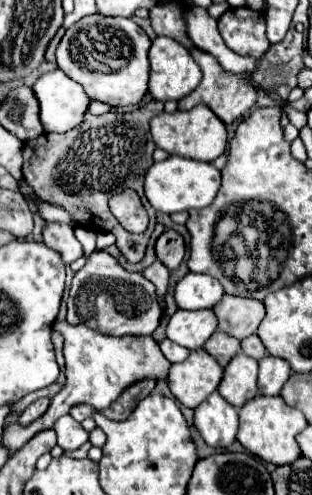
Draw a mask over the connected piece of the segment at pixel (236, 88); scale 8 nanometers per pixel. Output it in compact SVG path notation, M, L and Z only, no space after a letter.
M191 50L193 58L199 62L201 70L203 70L203 80L201 84L191 92L187 94L185 98L179 100L179 110L191 110L193 106L197 104L205 104L209 106L225 124L231 124L233 120L237 118L243 118L257 102L257 92L255 88L251 88L247 82L245 82L245 76L237 76L237 74L231 74L231 72L223 72L223 68L219 66L217 58L211 58L211 54L203 54L199 50Z

